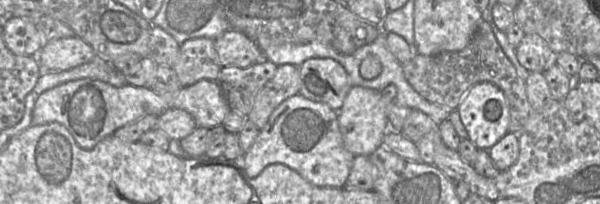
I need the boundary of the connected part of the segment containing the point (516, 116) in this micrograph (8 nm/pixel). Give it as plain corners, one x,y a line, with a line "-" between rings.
481,20
476,26
468,44
459,51
443,52
435,55
417,53
409,62
402,64
408,83
429,102
446,105
456,111
467,92
476,84
490,82
505,94
510,107
509,132
518,134
532,112
526,93
526,83
508,59
490,23

